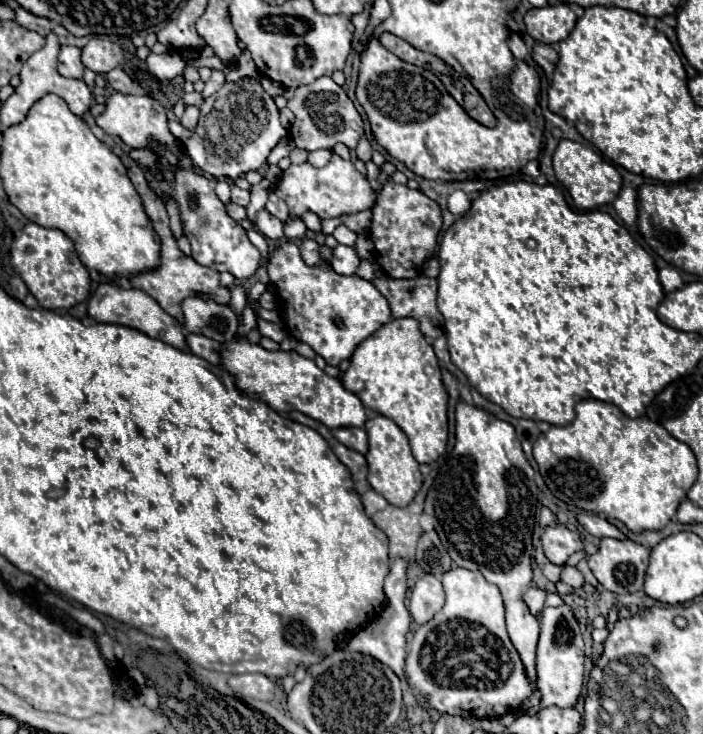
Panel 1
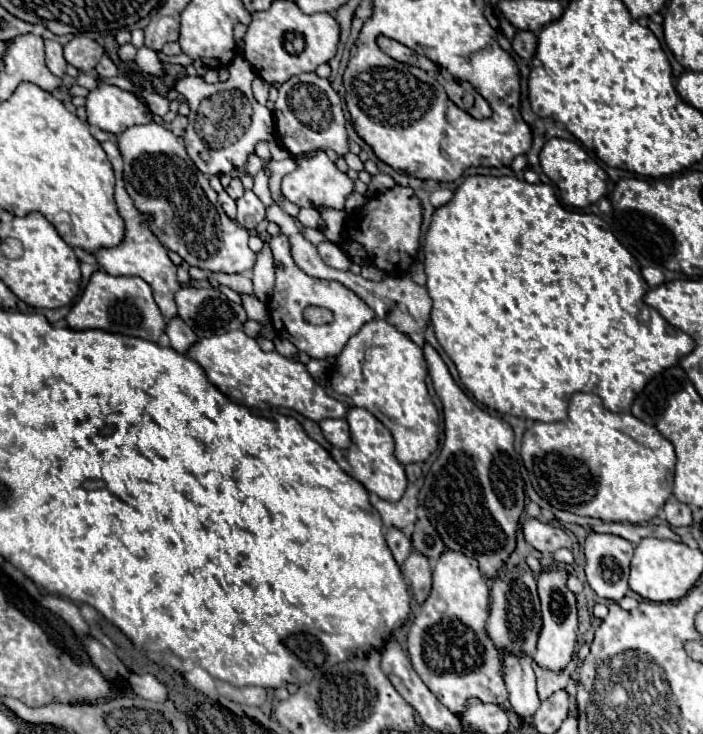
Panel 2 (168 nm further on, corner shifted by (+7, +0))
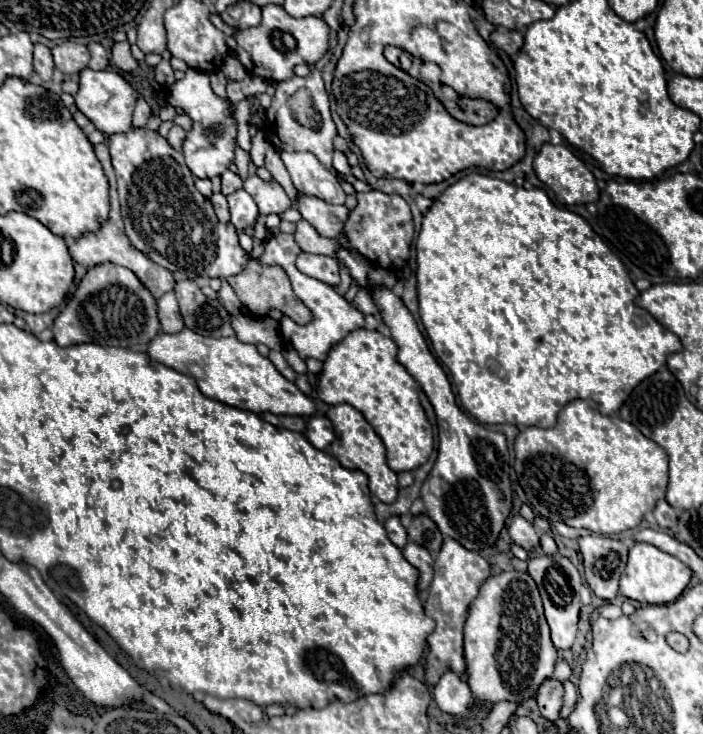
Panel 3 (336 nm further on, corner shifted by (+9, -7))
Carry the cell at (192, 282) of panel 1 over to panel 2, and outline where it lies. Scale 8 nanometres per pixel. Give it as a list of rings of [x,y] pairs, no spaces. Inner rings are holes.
[[[104,141],[102,149],[106,151],[114,173],[116,173],[116,205],[118,205],[118,213],[124,219],[124,239],[120,245],[116,247],[108,247],[108,249],[98,249],[92,253],[92,257],[98,261],[98,265],[108,271],[110,275],[136,275],[142,277],[154,291],[154,299],[162,311],[162,315],[166,319],[172,319],[176,315],[176,303],[174,303],[174,293],[182,287],[176,281],[176,265],[170,261],[166,249],[160,245],[160,241],[150,233],[148,221],[134,209],[134,203],[130,201],[130,195],[124,189],[124,181],[122,181],[122,157],[118,151],[118,145],[112,141]]]

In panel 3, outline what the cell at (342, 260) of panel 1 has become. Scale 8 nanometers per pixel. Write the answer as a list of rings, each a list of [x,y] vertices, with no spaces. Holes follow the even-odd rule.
[[[302,252],[296,260],[296,266],[300,272],[304,272],[310,278],[316,278],[320,282],[326,282],[330,286],[340,284],[340,274],[338,274],[338,262],[328,256],[314,256]]]

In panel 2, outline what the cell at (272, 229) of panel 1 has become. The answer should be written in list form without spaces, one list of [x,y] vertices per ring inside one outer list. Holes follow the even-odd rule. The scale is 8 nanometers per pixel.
[[[244,191],[244,195],[236,201],[236,205],[238,205],[236,223],[246,227],[248,231],[254,231],[256,225],[266,217],[266,209],[262,201],[254,195],[254,191]]]

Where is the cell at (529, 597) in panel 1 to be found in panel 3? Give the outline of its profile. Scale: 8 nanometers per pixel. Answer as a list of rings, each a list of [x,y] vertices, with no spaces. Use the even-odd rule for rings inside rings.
[[[500,572],[484,580],[478,598],[470,606],[464,626],[464,652],[468,664],[468,686],[474,698],[482,700],[484,704],[496,704],[500,700],[524,704],[526,700],[530,700],[532,692],[542,684],[542,680],[552,674],[556,662],[556,648],[550,640],[538,588],[528,572]]]

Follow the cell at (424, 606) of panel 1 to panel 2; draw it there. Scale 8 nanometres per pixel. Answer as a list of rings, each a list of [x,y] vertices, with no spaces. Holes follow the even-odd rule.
[[[412,551],[402,567],[404,567],[404,575],[408,577],[408,583],[412,587],[412,593],[416,597],[416,603],[426,601],[426,597],[430,593],[430,585],[432,585],[430,559],[420,555],[418,551]]]

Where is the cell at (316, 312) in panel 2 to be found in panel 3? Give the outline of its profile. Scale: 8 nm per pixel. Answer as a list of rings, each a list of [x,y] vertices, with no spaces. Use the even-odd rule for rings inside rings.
[[[250,260],[240,274],[228,278],[228,284],[238,294],[238,298],[246,306],[246,310],[254,316],[264,316],[264,314],[268,314],[270,308],[278,308],[282,314],[290,316],[296,324],[310,324],[312,322],[312,312],[308,312],[308,308],[292,294],[292,286],[288,284],[288,276],[282,268],[262,266],[256,260]]]

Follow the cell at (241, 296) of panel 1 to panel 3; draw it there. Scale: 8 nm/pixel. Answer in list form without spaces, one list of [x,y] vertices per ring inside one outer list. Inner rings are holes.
[[[184,328],[178,334],[158,334],[148,344],[148,356],[182,374],[190,374],[190,366],[200,366],[206,374],[204,380],[196,380],[200,392],[228,406],[248,410],[254,414],[272,412],[302,418],[316,414],[316,404],[308,396],[304,396],[294,382],[284,378],[268,358],[260,356],[256,346],[242,344],[236,336],[210,338]]]

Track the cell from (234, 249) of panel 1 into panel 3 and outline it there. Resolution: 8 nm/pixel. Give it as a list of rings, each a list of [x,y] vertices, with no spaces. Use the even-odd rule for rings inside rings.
[[[148,128],[112,134],[108,138],[108,150],[118,178],[126,234],[138,250],[170,272],[174,266],[190,280],[196,276],[228,278],[244,270],[248,252],[242,250],[236,228],[218,222],[212,202],[194,186],[194,176],[182,152],[176,152],[166,138]]]

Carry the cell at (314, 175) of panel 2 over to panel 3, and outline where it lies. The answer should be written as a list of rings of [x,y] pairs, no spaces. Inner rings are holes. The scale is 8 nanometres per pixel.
[[[284,152],[282,162],[286,170],[290,172],[290,178],[298,192],[304,192],[306,196],[322,198],[330,204],[344,204],[346,194],[340,188],[336,176],[328,172],[316,156],[310,152]]]

